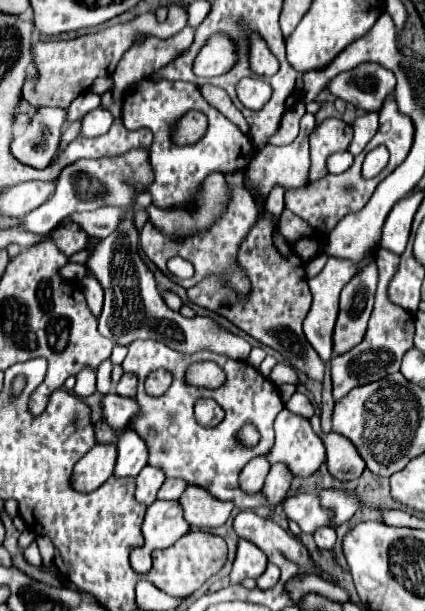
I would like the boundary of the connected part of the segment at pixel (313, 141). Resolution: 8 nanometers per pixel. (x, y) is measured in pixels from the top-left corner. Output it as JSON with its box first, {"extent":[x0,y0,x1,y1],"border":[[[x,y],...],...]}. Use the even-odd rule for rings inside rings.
{"extent":[308,117,352,181],"border":[[[328,117],[312,129],[308,139],[310,139],[308,181],[316,181],[316,179],[322,179],[328,173],[326,171],[326,159],[332,153],[348,149],[348,143],[352,139],[352,129],[348,129],[348,125],[342,119]],[[348,131],[350,131],[350,137],[348,137]]]}

